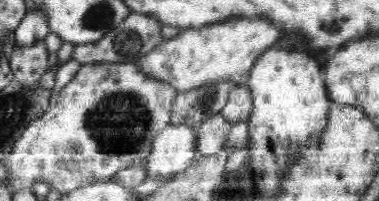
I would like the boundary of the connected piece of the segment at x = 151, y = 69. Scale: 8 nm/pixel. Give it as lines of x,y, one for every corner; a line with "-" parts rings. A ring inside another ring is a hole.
224,23
224,27
208,27
208,31
180,31
180,33
167,40
162,40
144,55
138,56
133,61
133,67
143,77
158,81
163,85
174,89
174,93
186,93
192,89
204,88
208,85
220,85
227,83
232,88
246,86
254,63
266,54
270,47
276,46
279,39
274,27
268,27
268,23

